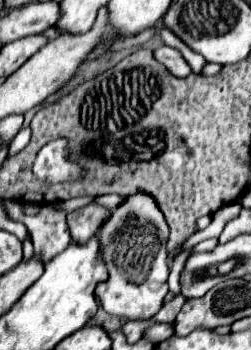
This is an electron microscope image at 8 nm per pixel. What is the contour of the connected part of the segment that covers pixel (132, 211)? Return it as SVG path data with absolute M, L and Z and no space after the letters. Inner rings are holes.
M135 192L127 196L123 204L119 204L99 226L95 238L99 240L101 260L109 272L109 278L99 282L95 288L95 296L99 298L101 306L111 316L123 316L127 320L147 320L155 316L163 306L165 294L169 292L169 226L155 198L147 192Z

